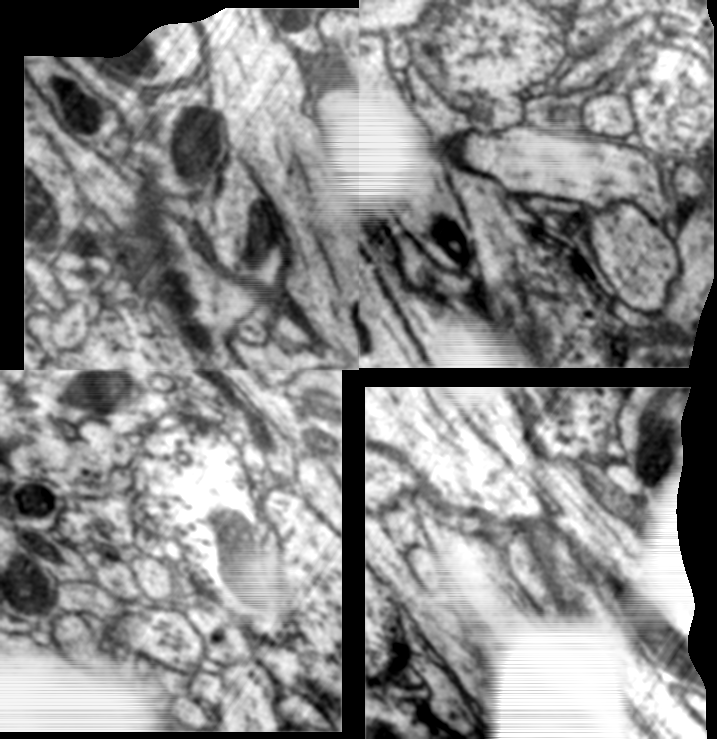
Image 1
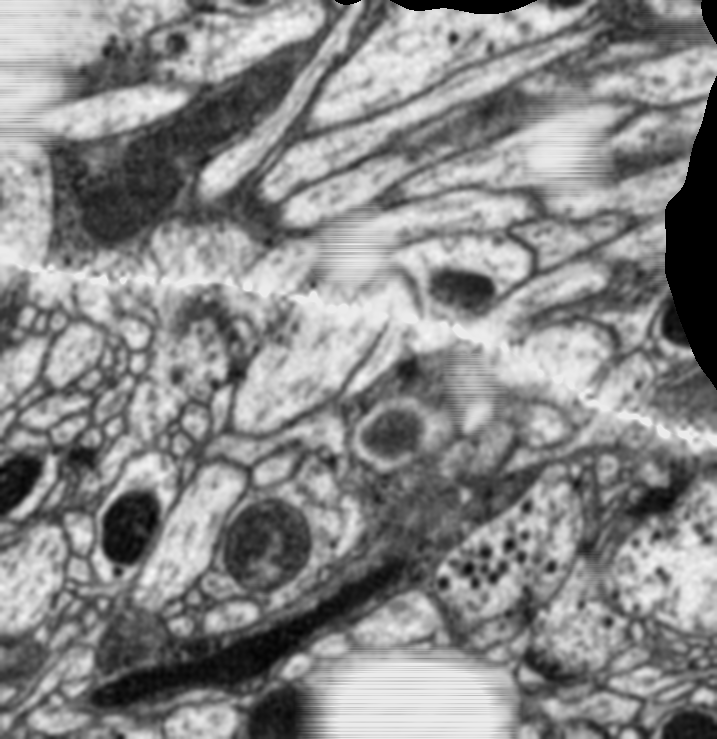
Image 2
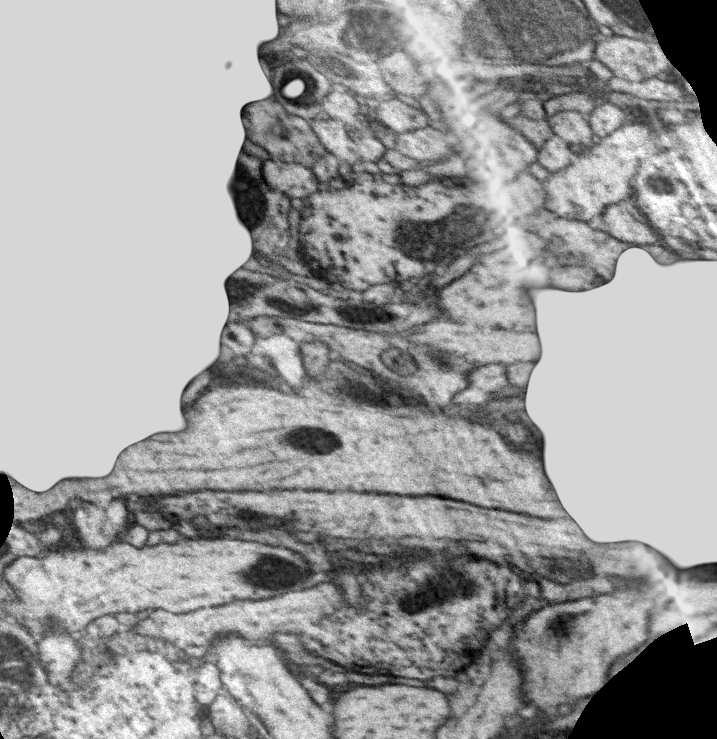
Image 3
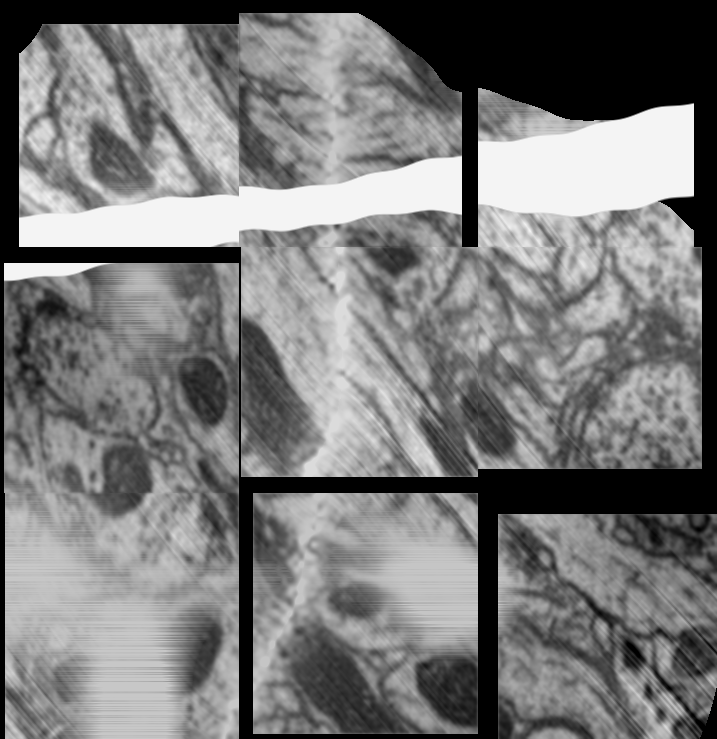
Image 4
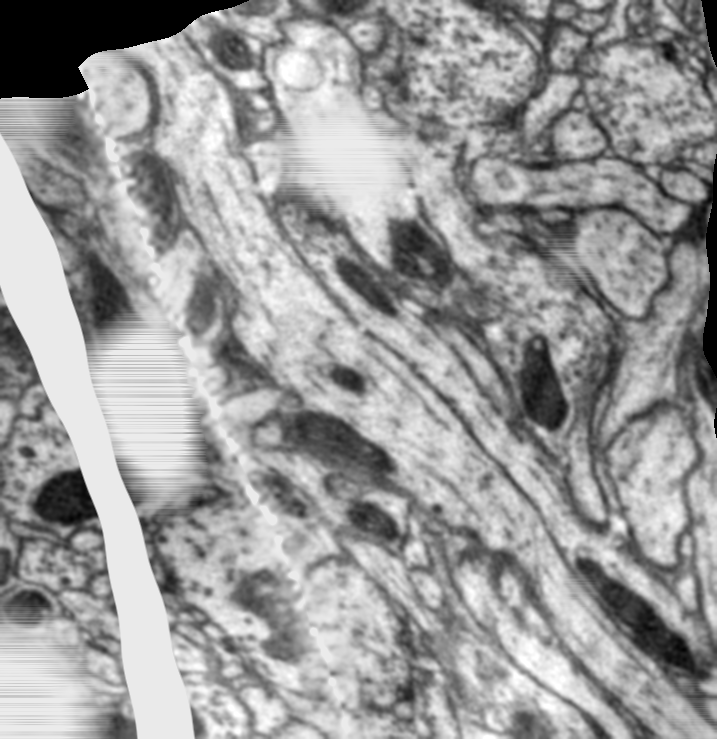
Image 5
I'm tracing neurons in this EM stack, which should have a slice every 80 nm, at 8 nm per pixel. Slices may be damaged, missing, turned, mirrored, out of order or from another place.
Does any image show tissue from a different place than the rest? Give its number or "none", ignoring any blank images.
2

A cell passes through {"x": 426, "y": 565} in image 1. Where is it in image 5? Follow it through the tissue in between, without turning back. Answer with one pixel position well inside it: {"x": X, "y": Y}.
{"x": 427, "y": 584}

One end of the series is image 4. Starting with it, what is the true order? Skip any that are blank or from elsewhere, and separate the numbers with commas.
4, 5, 3, 1

